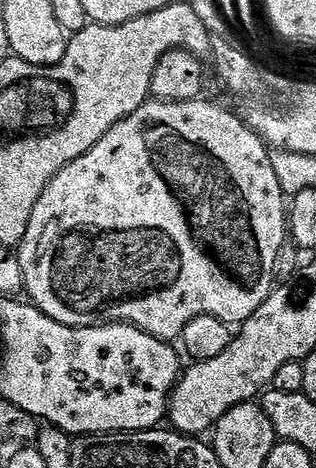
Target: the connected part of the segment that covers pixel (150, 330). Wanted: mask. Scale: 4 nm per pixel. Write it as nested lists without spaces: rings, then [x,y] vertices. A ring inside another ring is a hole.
[[[203,97],[189,102],[161,102],[145,100],[137,110],[130,112],[90,152],[78,156],[38,196],[34,212],[30,212],[30,224],[26,224],[26,234],[22,236],[18,253],[22,264],[22,280],[31,305],[36,306],[46,316],[58,320],[63,326],[91,326],[96,323],[125,322],[136,326],[155,338],[179,339],[180,333],[194,320],[194,316],[214,316],[229,324],[242,324],[271,296],[276,278],[276,261],[280,249],[286,242],[288,217],[286,215],[286,195],[270,157],[269,147],[263,138],[248,125],[243,117],[231,114],[216,102],[204,102]]]

